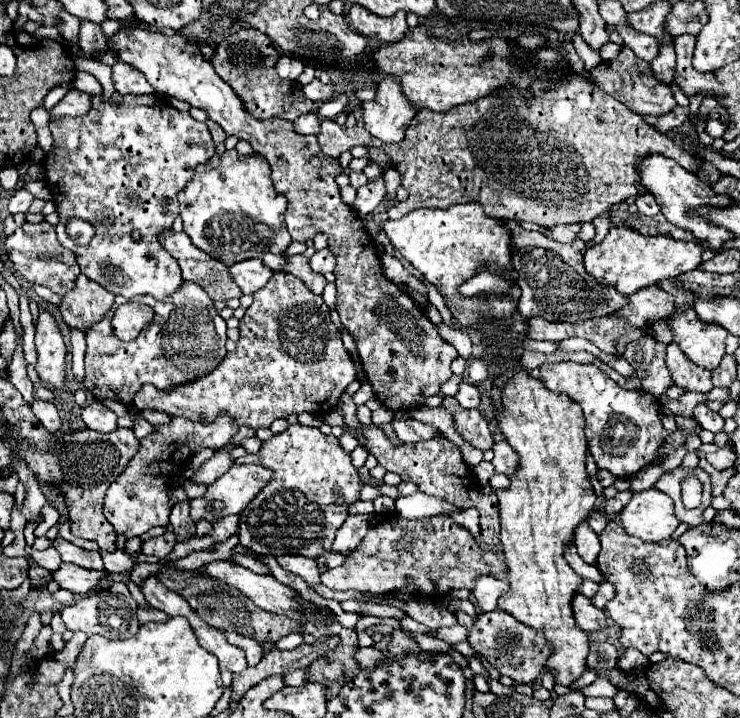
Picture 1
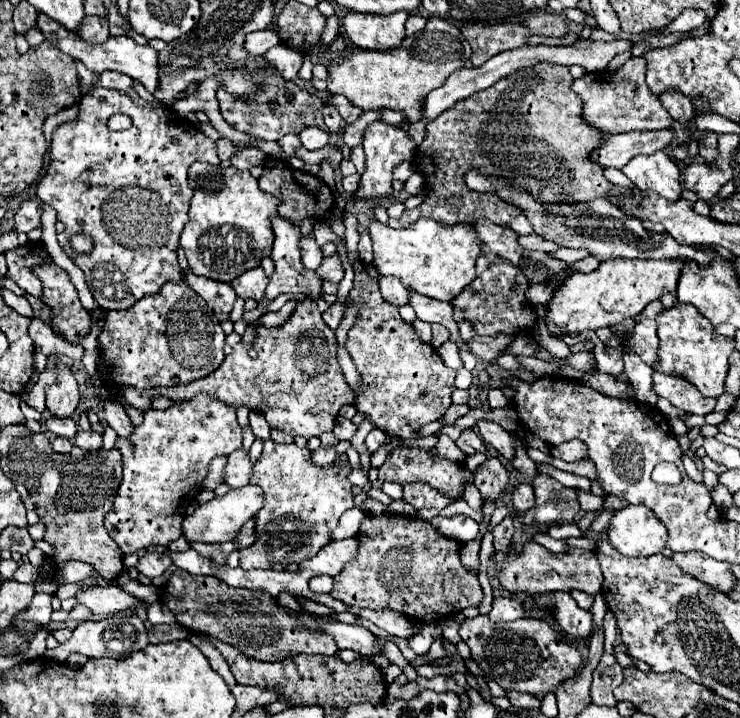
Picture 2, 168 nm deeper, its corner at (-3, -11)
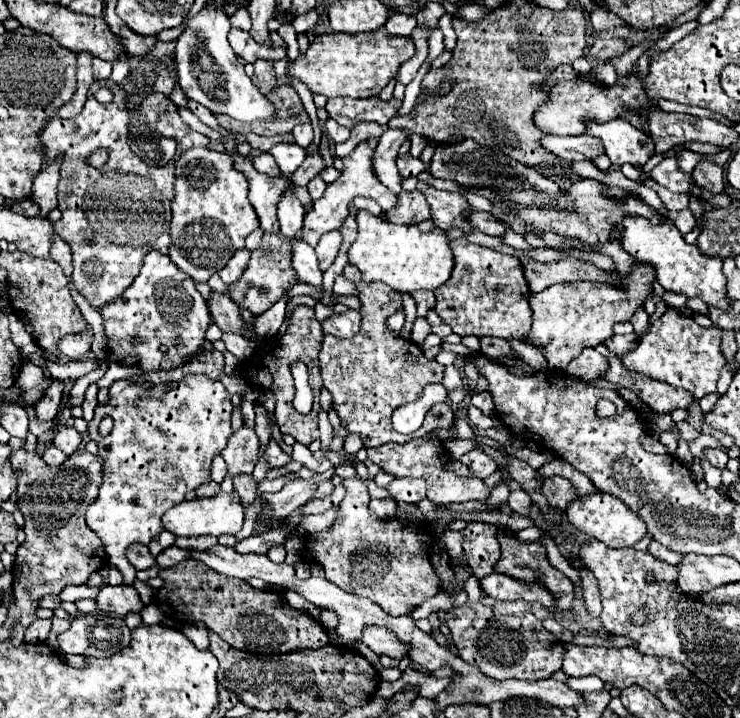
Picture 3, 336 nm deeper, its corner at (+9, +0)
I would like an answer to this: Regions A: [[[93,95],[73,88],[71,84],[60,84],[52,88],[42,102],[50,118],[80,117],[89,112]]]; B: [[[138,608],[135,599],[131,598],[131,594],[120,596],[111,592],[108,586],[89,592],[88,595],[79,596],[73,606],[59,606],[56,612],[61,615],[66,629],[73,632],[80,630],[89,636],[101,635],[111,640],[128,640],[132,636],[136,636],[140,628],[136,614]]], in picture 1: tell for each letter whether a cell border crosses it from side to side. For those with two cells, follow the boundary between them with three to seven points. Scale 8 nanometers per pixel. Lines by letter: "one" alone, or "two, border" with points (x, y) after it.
A: two, border (71, 86), (63, 97), (48, 110)
B: one

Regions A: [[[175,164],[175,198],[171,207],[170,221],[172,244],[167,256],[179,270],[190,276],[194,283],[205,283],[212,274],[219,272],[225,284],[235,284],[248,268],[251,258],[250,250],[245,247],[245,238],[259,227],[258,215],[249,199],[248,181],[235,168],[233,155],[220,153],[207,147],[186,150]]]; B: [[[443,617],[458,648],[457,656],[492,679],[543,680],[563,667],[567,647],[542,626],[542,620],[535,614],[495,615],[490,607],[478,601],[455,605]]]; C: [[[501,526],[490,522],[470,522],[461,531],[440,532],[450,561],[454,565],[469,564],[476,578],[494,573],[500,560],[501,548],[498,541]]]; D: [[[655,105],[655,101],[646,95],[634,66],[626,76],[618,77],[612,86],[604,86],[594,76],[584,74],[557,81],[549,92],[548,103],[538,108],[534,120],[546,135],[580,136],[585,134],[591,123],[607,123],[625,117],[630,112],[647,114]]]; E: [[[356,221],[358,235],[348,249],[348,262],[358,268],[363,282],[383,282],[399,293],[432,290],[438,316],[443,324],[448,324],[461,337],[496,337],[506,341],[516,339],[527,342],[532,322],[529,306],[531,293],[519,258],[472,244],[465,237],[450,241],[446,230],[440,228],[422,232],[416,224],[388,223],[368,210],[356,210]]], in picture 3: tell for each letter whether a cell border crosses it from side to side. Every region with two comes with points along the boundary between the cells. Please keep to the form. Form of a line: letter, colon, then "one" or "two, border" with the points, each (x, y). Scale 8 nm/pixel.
A: two, border (245, 247), (237, 250), (227, 260), (219, 273)
B: one
C: one
D: one
E: two, border (451, 241), (449, 247), (453, 254), (454, 262), (451, 273), (449, 278), (433, 291)

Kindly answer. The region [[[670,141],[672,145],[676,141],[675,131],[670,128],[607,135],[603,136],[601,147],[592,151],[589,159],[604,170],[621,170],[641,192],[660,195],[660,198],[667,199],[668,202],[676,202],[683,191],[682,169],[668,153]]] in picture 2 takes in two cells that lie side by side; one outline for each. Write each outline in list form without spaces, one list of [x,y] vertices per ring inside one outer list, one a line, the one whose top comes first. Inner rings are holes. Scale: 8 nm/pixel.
[[[673,129],[654,131],[630,131],[603,136],[601,147],[592,151],[589,159],[604,170],[622,170],[636,155],[652,155],[656,151],[668,151],[668,145],[676,141]]]
[[[665,150],[652,155],[636,155],[621,170],[641,192],[660,195],[676,202],[683,191],[682,169]]]

